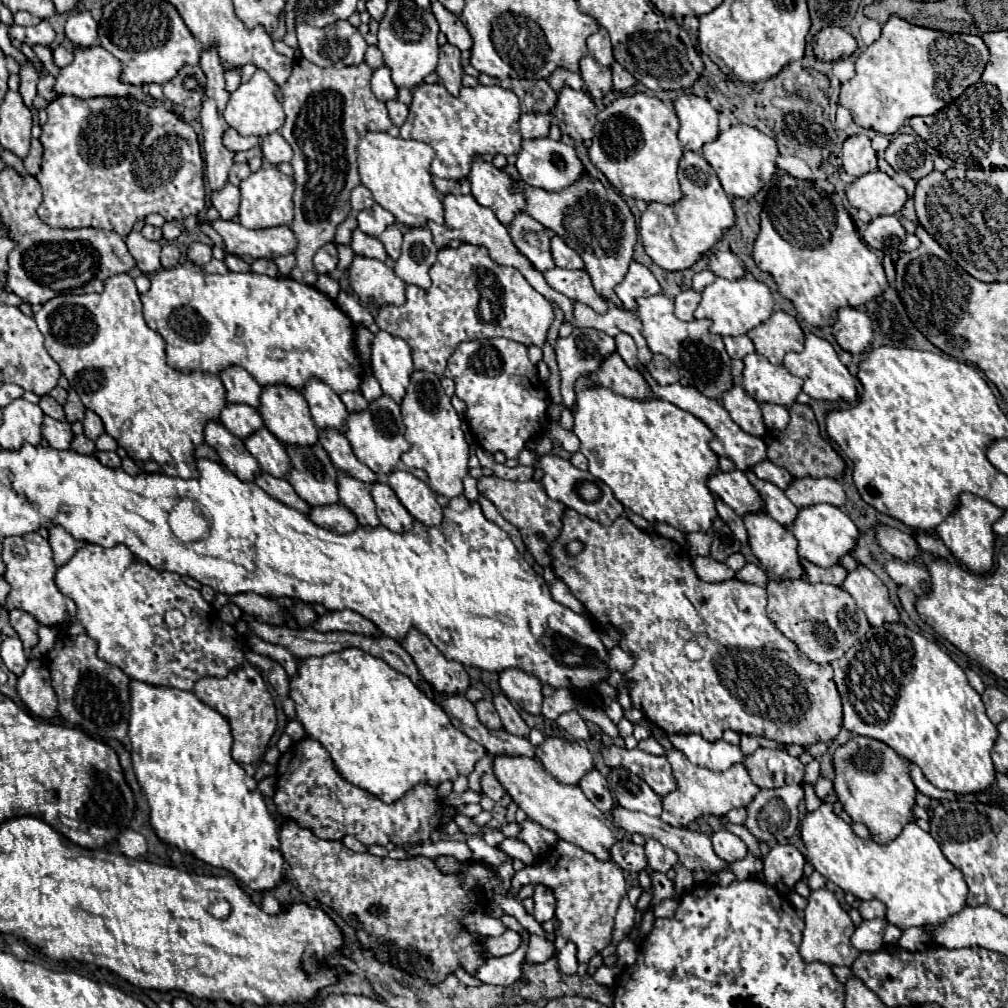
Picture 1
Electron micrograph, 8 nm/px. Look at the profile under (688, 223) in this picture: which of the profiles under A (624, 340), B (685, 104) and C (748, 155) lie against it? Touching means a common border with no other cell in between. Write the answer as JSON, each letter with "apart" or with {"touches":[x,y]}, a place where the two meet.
{"A":"apart","B":{"touches":[692,150]},"C":{"touches":[717,175]}}

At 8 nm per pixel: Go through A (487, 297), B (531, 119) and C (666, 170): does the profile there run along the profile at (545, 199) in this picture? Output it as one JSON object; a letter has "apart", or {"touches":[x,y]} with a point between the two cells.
{"A":"apart","B":"apart","C":{"touches":[616,190]}}

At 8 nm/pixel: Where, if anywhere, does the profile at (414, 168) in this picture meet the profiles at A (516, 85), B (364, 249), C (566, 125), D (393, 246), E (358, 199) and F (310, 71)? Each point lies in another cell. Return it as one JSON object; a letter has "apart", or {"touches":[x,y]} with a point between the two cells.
{"A":"apart","B":"apart","C":"apart","D":{"touches":[399,225]},"E":{"touches":[370,191]},"F":{"touches":[357,151]}}

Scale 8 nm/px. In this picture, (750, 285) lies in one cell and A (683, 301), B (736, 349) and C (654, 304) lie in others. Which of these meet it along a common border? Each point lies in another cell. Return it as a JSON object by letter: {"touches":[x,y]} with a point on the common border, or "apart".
{"A":{"touches":[697,306]},"B":{"touches":[735,336]},"C":{"touches":[710,326]}}

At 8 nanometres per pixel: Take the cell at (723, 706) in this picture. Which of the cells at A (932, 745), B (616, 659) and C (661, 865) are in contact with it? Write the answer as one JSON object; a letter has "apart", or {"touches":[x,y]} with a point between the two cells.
{"A":{"touches":[838,693]},"B":{"touches":[632,653]},"C":"apart"}

